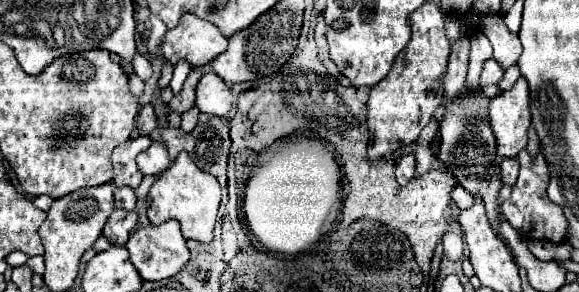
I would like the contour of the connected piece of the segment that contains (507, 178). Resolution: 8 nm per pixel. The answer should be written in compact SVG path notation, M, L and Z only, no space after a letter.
M503 158L501 162L501 180L503 184L513 184L519 174L519 162L515 158Z

